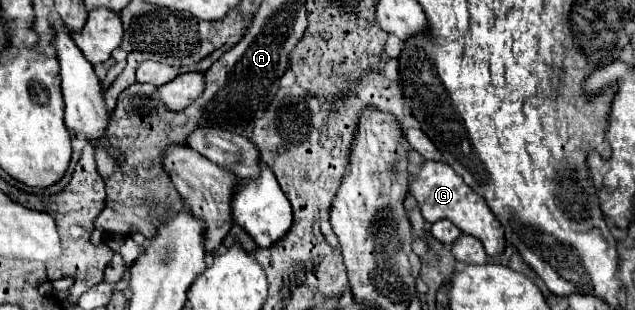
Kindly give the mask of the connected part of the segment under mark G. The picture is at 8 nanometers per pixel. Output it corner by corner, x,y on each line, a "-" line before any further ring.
425,160
421,164
421,168
415,174
409,176
409,190
411,190
411,196
417,200
425,222
433,224
433,222
443,220
443,218
451,220
461,232
479,238
489,256
495,256
495,254
503,252
503,248
505,248
503,224
491,212
485,198
479,196
473,188
469,188
465,184
465,180
449,164
435,162
435,160

